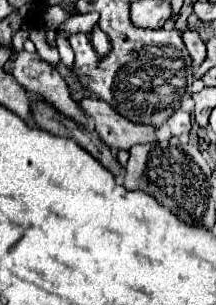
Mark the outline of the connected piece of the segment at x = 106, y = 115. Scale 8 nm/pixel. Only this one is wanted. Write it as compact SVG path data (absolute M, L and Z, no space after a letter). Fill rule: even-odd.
M85 98L81 108L87 116L95 120L95 130L101 140L113 150L129 150L135 144L151 144L157 140L155 126L135 124L119 116L107 102L97 98Z

